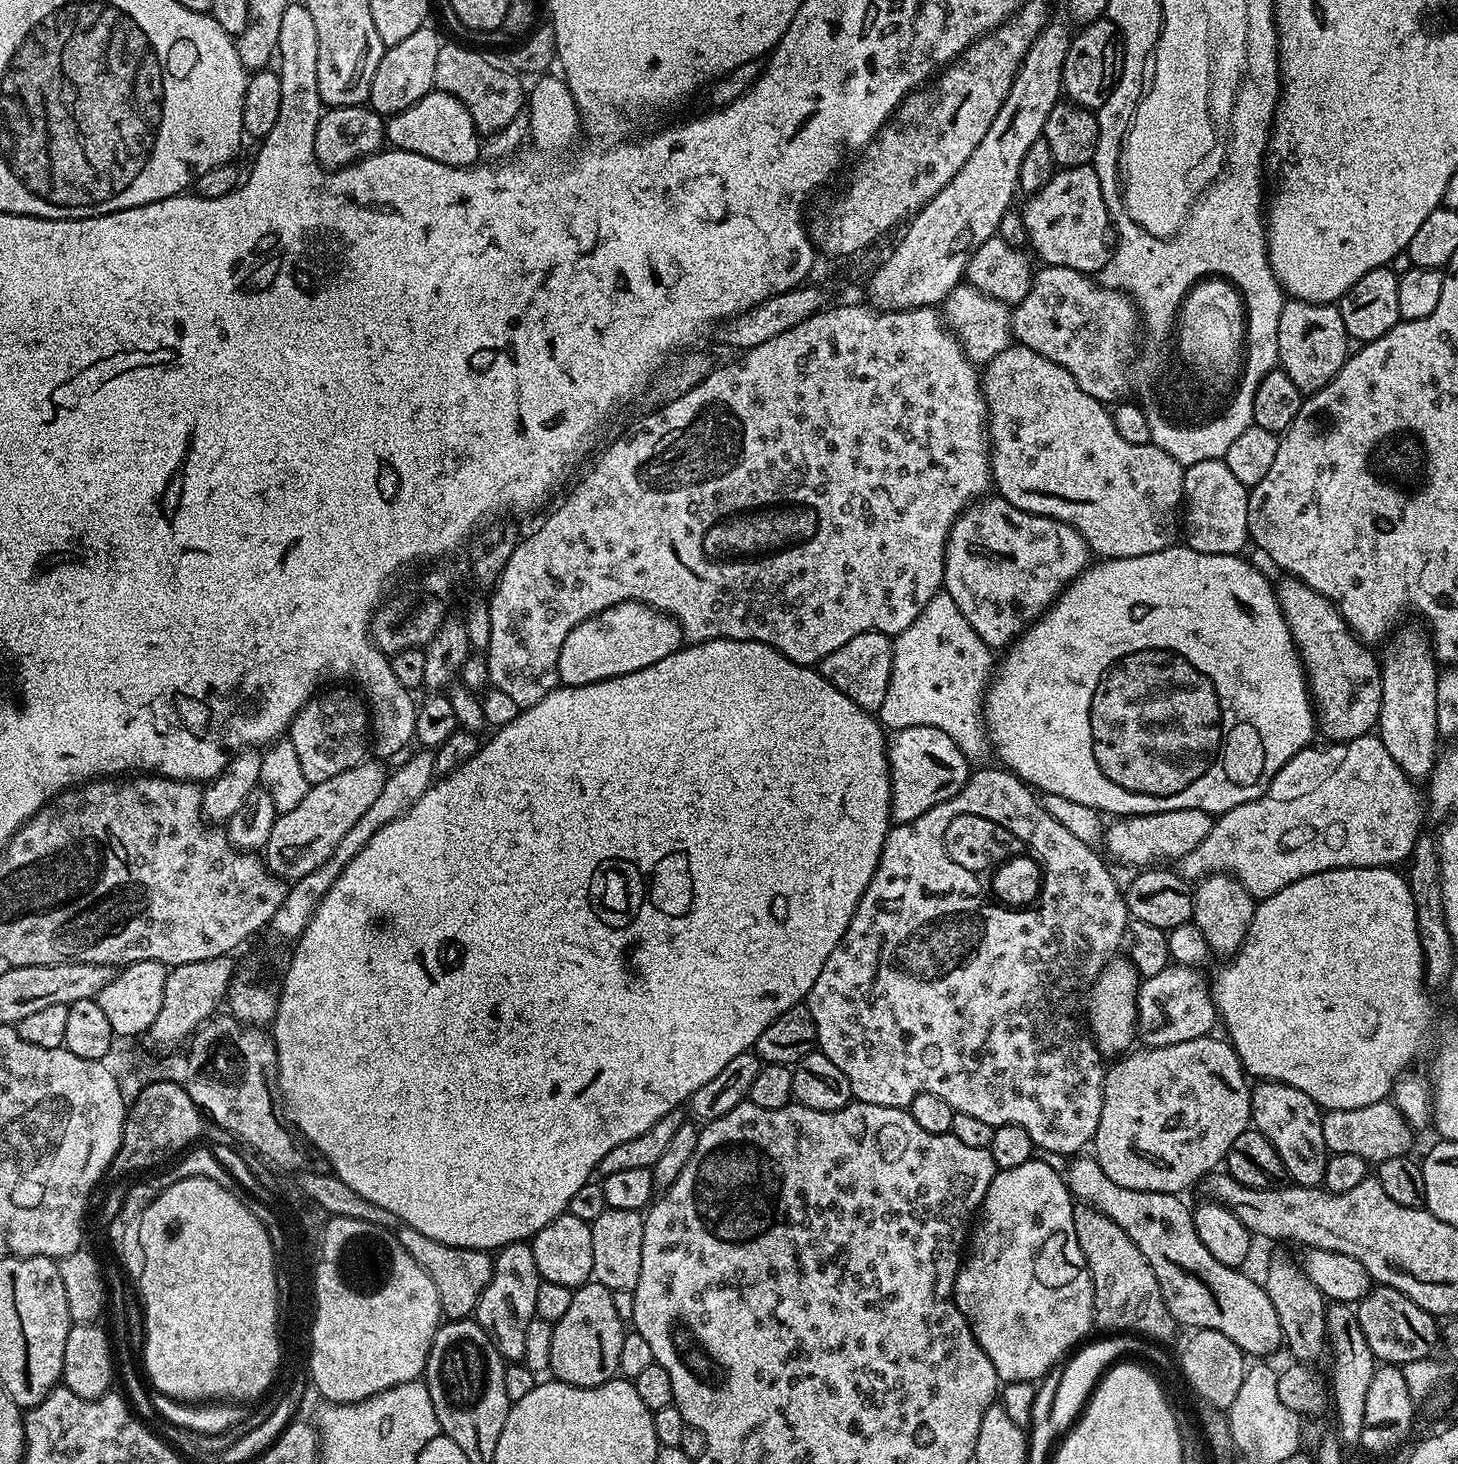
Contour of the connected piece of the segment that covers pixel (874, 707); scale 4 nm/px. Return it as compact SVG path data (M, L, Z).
M863 632L858 634L858 638L850 638L850 642L846 642L846 646L838 646L838 650L834 650L834 654L821 660L818 671L865 712L879 713L882 702L886 698L886 690L890 686L892 646L893 641L886 634Z

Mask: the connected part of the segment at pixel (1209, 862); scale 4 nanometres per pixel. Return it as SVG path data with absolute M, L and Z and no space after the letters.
M1379 735L1359 736L1353 740L1332 742L1327 746L1329 748L1316 748L1317 746L1304 748L1297 756L1290 758L1286 762L1286 766L1282 766L1282 770L1278 770L1278 774L1272 779L1270 786L1258 799L1246 802L1242 806L1234 806L1229 812L1223 813L1213 823L1210 834L1206 834L1204 841L1194 850L1190 850L1190 854L1186 854L1178 861L1179 875L1195 882L1213 874L1227 874L1236 879L1251 896L1263 898L1278 894L1278 890L1290 886L1290 882L1298 882L1310 874L1318 874L1331 868L1386 868L1399 865L1399 860L1407 861L1422 832L1420 829L1420 804L1416 801L1415 790L1412 789L1415 788L1413 781L1409 780L1408 775L1398 767L1394 758L1390 758L1390 752L1386 750Z

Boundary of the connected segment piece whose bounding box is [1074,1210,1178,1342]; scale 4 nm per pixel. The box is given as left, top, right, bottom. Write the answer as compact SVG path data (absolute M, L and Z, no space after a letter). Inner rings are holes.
M1077 1210L1074 1214L1074 1226L1078 1234L1078 1246L1082 1246L1082 1254L1092 1275L1095 1323L1099 1327L1101 1324L1102 1327L1109 1328L1107 1331L1112 1334L1133 1333L1152 1341L1167 1342L1172 1331L1177 1331L1178 1325L1162 1298L1154 1270L1149 1266L1140 1247L1109 1216L1095 1210Z

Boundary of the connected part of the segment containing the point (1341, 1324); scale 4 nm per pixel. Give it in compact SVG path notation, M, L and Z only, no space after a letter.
M1329 1303L1325 1307L1326 1330L1328 1331L1327 1347L1332 1352L1332 1384L1330 1380L1330 1400L1336 1404L1336 1428L1341 1445L1359 1445L1360 1437L1365 1435L1366 1394L1370 1391L1370 1378L1374 1378L1378 1361L1366 1346L1362 1328L1358 1326L1356 1309L1350 1304Z

